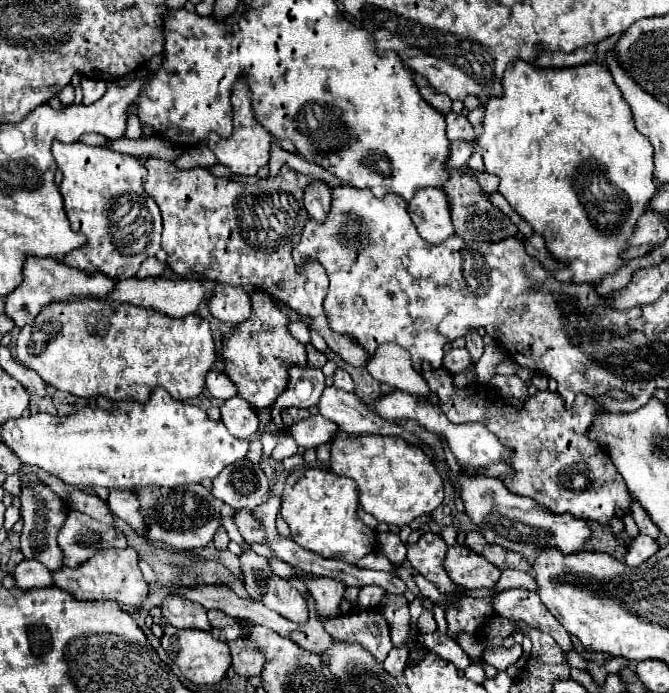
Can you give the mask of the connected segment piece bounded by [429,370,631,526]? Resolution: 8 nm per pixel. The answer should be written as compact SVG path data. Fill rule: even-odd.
M435 370L435 378L429 378L429 382L433 384L431 390L441 398L441 408L445 410L449 420L485 424L515 454L515 458L511 458L507 462L513 466L515 476L509 482L505 480L507 488L513 494L529 496L553 514L573 514L575 518L585 518L585 520L597 522L601 526L607 526L607 524L611 524L613 518L617 518L617 508L623 510L623 516L631 514L631 496L625 490L621 476L617 474L617 470L611 464L611 460L607 458L607 454L595 442L591 442L587 438L587 428L589 428L591 418L597 410L597 402L593 398L589 398L585 394L578 394L572 408L567 410L563 396L547 390L547 392L537 392L535 396L531 396L531 400L527 400L523 404L523 408L517 412L515 406L507 404L501 396L491 392L491 388L485 388L485 384L481 386L477 382L477 384L471 384L461 390L455 388L451 374L447 370Z

